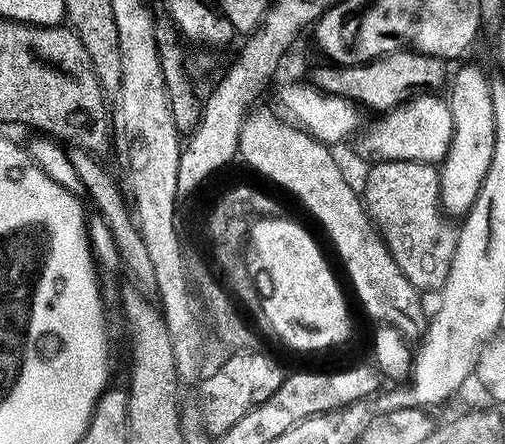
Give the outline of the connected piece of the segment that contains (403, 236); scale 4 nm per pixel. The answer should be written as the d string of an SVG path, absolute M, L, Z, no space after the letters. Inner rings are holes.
M402 162L398 166L375 166L365 171L362 182L357 183L360 204L364 204L364 212L368 220L379 229L380 240L388 248L392 260L396 260L396 268L404 272L404 277L420 293L430 296L441 287L446 278L446 271L450 266L451 243L446 243L438 235L438 230L434 227L432 216L432 199L434 192L434 172L429 165L420 162Z

